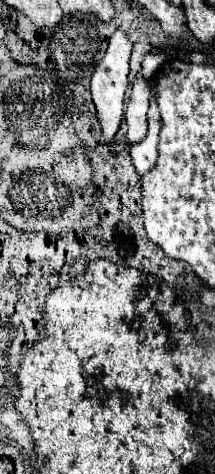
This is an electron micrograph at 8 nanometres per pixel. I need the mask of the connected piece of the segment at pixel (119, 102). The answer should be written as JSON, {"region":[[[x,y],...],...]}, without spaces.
{"region":[[[115,31],[109,39],[109,47],[105,51],[105,57],[99,61],[93,77],[91,77],[91,99],[97,111],[97,121],[101,127],[101,135],[105,139],[105,143],[113,143],[113,137],[123,121],[123,113],[125,113],[125,91],[127,91],[127,75],[129,75],[129,57],[131,57],[131,41],[123,31]]]}

